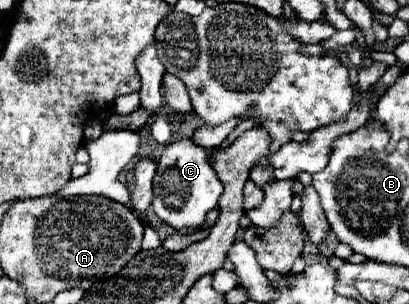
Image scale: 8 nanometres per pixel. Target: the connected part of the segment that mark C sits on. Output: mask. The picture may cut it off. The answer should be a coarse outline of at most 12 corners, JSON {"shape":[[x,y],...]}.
{"shape":[[165,145],[153,211],[191,235],[217,207],[215,149]]}

